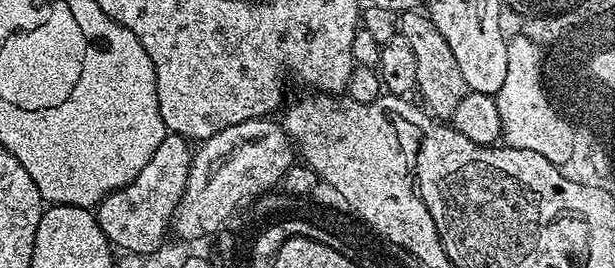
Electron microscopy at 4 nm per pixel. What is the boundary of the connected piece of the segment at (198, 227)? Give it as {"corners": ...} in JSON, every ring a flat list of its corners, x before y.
{"corners":[[271,117,241,121,221,129,198,144,191,160,185,193,175,210,174,234,183,239,209,237,211,229,245,197,263,191,296,162,297,151,283,130,282,122]]}

